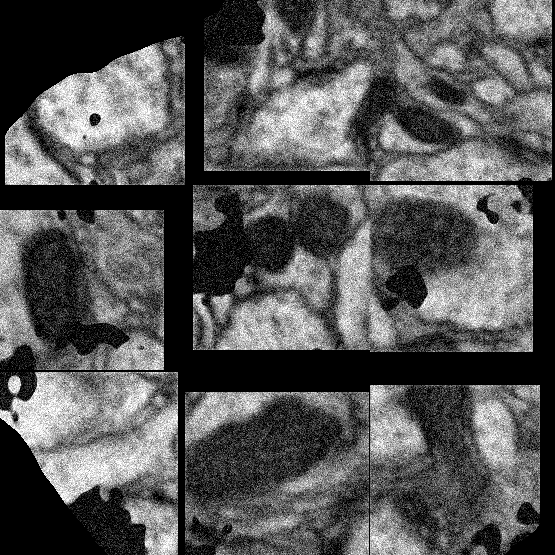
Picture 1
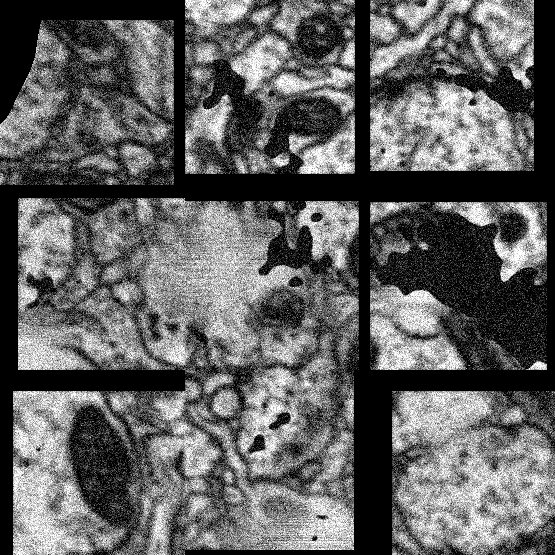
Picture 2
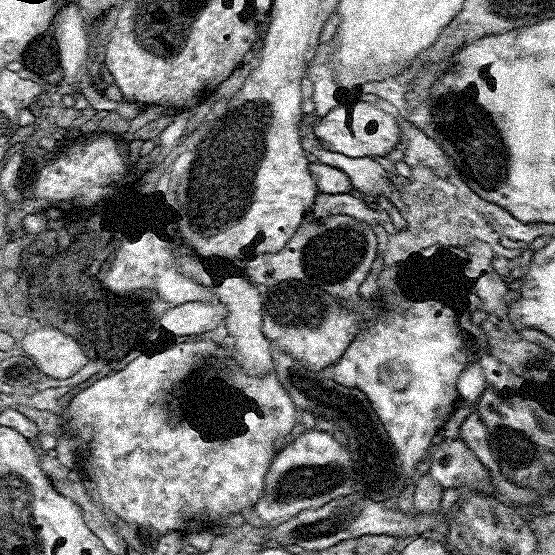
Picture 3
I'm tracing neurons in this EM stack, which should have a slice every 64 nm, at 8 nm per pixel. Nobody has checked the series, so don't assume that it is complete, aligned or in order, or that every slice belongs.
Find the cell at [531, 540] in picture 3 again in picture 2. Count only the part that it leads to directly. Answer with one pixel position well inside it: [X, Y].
[151, 54]

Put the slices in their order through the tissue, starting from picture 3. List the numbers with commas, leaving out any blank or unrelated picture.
3, 1, 2

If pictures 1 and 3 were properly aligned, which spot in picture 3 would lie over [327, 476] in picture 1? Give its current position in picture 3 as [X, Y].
[172, 179]

